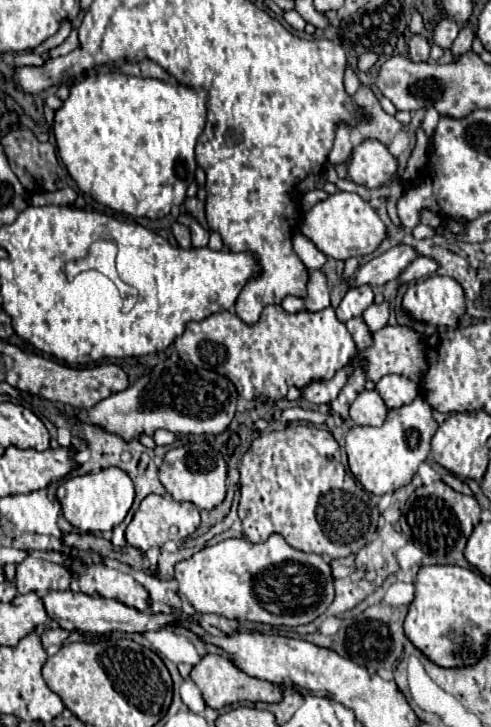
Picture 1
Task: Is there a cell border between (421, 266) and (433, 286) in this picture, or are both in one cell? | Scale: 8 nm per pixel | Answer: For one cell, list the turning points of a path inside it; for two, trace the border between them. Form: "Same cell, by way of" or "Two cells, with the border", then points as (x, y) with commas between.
Two cells, with the border (408, 284), (414, 282), (415, 280), (426, 278), (434, 274)

